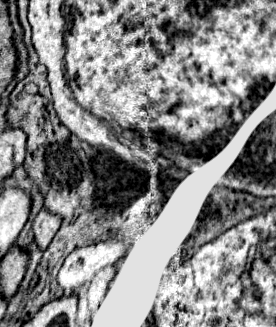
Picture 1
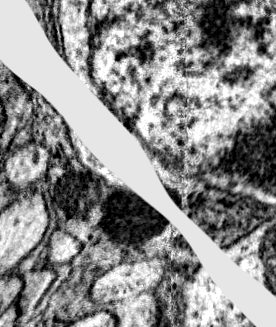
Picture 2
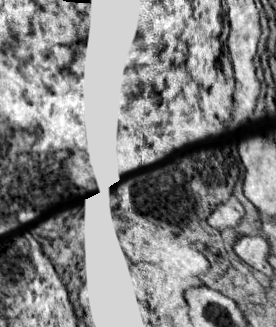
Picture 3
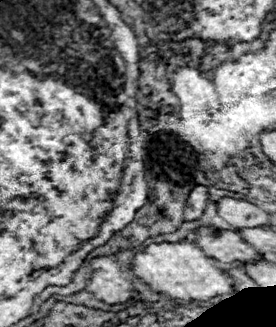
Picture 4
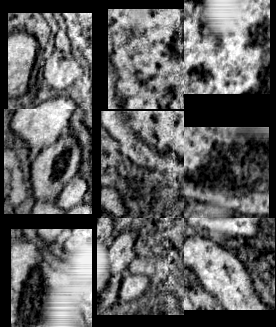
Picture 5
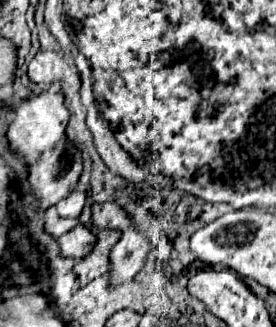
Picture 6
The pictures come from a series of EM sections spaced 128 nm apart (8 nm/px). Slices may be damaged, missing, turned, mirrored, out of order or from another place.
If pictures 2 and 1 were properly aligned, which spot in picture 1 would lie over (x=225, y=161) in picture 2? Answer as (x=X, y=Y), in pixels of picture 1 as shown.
(x=191, y=151)

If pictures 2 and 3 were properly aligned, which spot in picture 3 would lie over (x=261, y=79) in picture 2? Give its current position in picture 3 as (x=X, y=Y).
(x=43, y=116)

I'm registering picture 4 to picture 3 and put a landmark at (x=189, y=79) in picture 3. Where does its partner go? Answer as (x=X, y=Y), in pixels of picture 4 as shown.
(x=36, y=219)

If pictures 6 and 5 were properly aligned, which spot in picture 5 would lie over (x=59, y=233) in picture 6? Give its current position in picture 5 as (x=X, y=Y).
(x=69, y=202)

